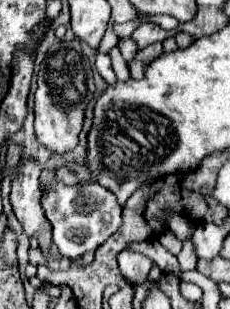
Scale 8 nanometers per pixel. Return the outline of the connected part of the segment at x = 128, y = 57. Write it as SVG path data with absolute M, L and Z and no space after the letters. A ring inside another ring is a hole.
M131 38L121 39L117 46L127 64L134 59L138 51L136 43Z

